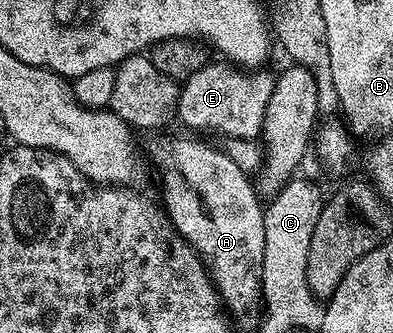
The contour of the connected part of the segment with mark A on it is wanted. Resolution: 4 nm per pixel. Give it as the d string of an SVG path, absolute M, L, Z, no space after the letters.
M163 137L160 141L151 141L147 145L147 149L151 152L151 161L155 164L155 169L159 172L159 181L163 184L163 201L162 208L165 210L165 216L171 222L171 228L175 230L179 236L185 238L196 253L203 259L203 264L207 266L215 287L218 289L224 304L230 309L232 314L235 313L251 313L261 305L261 294L263 292L263 280L261 279L261 267L263 266L263 256L265 255L265 223L263 222L264 202L259 202L259 197L255 194L255 189L251 186L252 178L245 171L241 171L241 167L237 167L233 163L233 159L222 148L214 149L211 145L206 145L203 141L194 141L191 137Z

